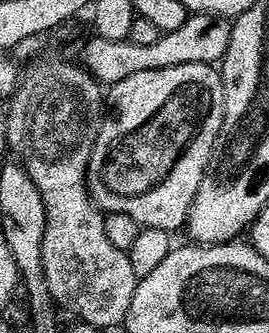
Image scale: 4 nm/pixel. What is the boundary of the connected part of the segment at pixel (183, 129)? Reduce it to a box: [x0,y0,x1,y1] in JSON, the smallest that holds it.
[86,63,224,231]

